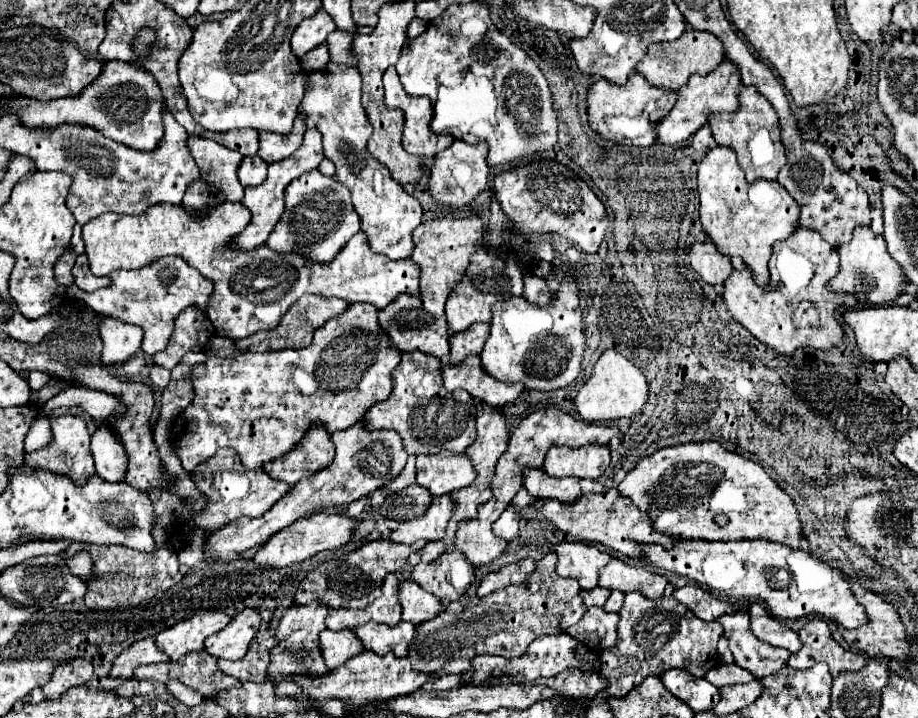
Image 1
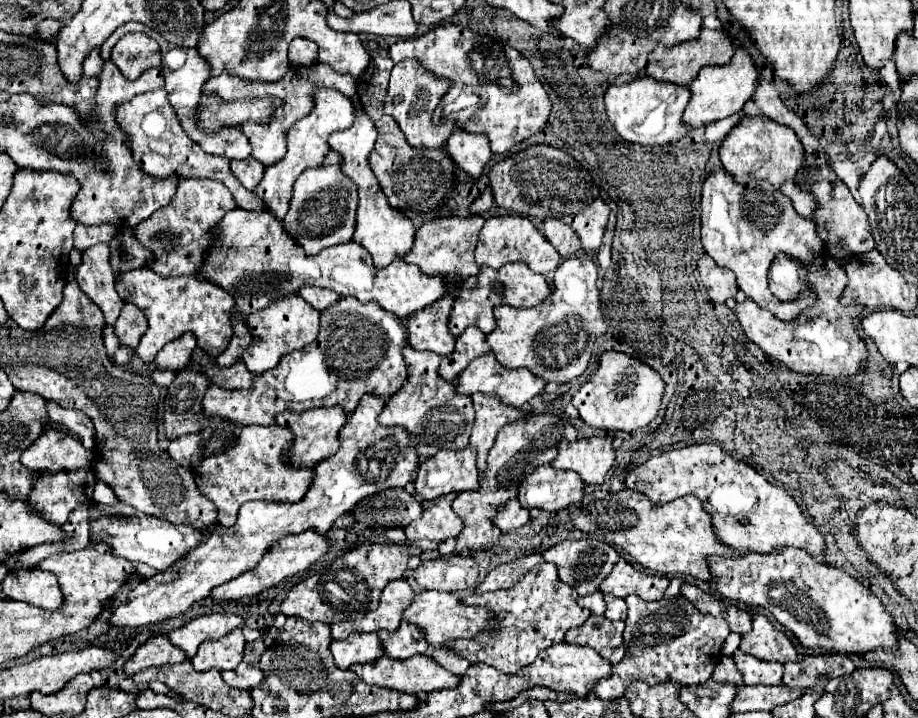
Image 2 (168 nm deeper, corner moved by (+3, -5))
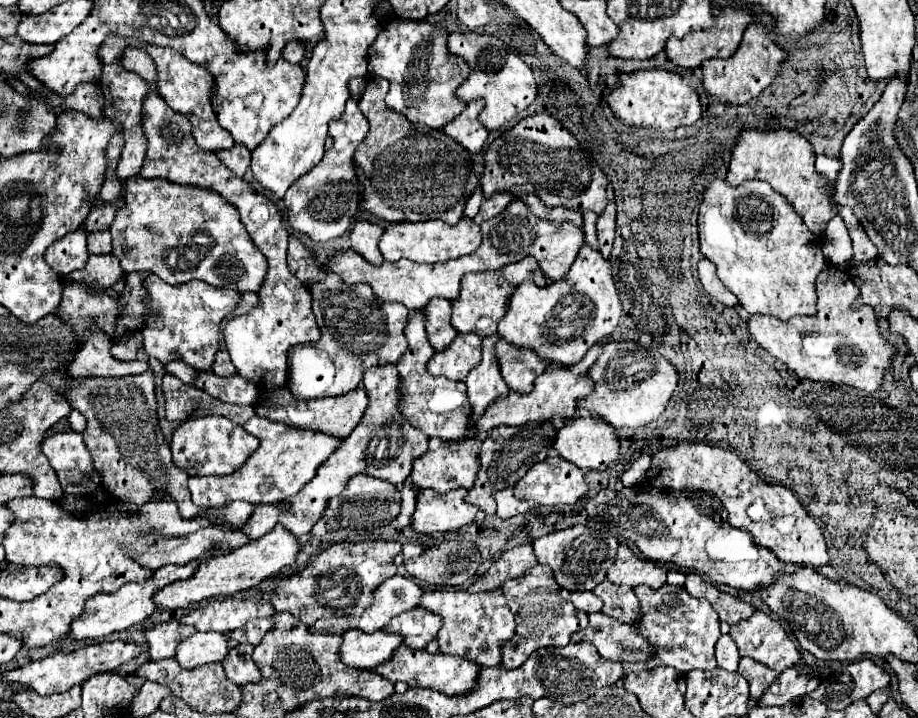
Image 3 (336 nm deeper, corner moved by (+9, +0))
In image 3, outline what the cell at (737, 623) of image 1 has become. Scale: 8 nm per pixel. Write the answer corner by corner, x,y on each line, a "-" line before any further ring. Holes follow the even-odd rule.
750,657
740,659
738,673
742,677
746,677
746,681
750,683
750,699
752,701
756,701
762,695
762,691
766,691
770,687
770,683
778,677
778,673
774,669
768,669
766,665
762,665

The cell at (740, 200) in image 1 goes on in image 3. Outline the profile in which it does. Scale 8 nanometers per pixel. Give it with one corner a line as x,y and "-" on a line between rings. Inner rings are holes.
714,179
708,187
708,201
702,201
698,213
700,251
706,259
716,263
718,277
738,297
740,305
750,313
762,313
788,321
794,315
816,313
816,287
814,281
824,269
826,259
822,255
822,239
814,235
792,205
776,193
768,183
760,179
744,181
738,187
728,185
724,179

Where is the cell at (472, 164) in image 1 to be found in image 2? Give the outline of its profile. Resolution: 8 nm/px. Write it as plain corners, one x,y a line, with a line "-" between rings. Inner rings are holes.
456,128
448,142
446,142
448,154
452,156
452,160
464,168
472,178
478,178
484,170
484,166
488,164
492,150
490,150
490,142
486,134
472,134
466,130

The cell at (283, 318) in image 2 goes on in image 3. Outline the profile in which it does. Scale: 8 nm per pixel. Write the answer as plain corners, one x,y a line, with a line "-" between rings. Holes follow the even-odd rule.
148,55
148,71
140,69
140,75
150,87
150,93
144,97
144,105
142,105
142,127
144,127
144,137
148,141
148,151
140,177
146,179
162,177
174,183
210,187
216,189
226,201
238,207
246,231
250,233
256,247
268,259
268,273
258,291
258,305
250,313
232,317
228,321
228,325
224,327
224,341
230,359
242,377
254,381
262,389
282,387
286,383
286,373
288,373
288,351
294,345
314,343
320,337
312,313
310,291
288,271
286,265
288,233
282,225
282,215
278,213
278,207
268,197
254,191
252,185
246,183
244,179
234,177
234,173
230,173
230,169
226,169
226,165
218,161
216,153
198,149
194,145
190,125
186,125
186,117
174,113
174,109
170,109
162,99
162,95
158,93
156,63
150,59
150,55

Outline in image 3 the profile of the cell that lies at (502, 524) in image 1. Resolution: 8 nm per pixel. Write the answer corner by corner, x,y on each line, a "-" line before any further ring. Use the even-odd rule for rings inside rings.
512,489
496,491
494,493
494,499
496,499
496,505
498,505
496,515
500,519
510,519
510,517
516,517
516,515
528,511
528,503
522,501
522,499
518,499
518,497
514,497

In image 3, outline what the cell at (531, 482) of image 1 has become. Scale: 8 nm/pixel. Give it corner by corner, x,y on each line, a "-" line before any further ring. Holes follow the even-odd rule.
546,457
542,463
536,463
514,487
514,495
530,501
532,507
576,503
586,493
588,493
588,485
584,481
582,471
576,465
570,465
570,461
564,461
562,457

